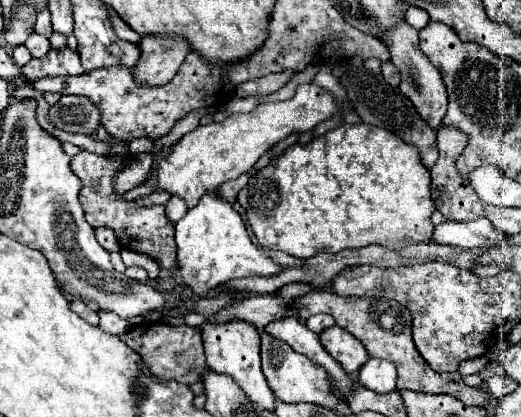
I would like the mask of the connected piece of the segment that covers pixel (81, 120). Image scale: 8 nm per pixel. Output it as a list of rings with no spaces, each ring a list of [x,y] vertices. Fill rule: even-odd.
[[[63,95],[59,103],[49,109],[49,121],[55,127],[63,127],[63,131],[67,133],[91,135],[93,131],[97,131],[101,117],[99,109],[87,97]]]

